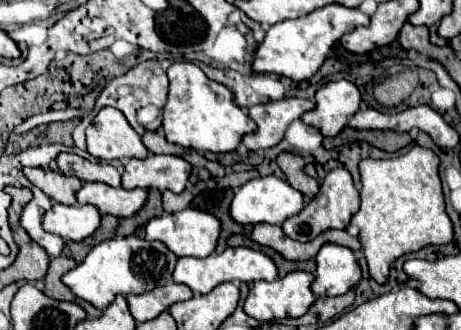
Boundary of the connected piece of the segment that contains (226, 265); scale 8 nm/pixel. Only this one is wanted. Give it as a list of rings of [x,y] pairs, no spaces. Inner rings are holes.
[[[228,247],[224,253],[212,253],[204,259],[198,257],[180,257],[174,269],[174,281],[188,285],[194,293],[206,295],[214,287],[226,281],[244,281],[244,283],[254,283],[254,281],[274,281],[278,277],[278,269],[274,261],[264,255],[262,251],[254,251],[250,247]]]

